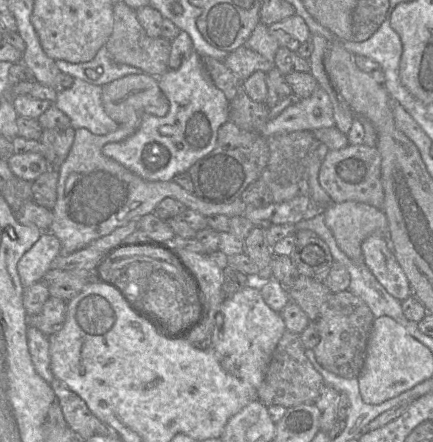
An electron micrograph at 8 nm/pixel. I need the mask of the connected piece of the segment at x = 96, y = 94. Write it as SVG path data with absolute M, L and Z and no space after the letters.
M74 78L70 88L58 92L54 104L69 117L75 130L85 128L95 135L106 135L116 131L119 124L104 110L102 88Z

